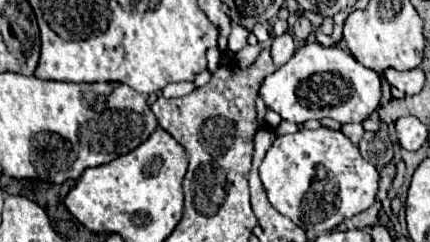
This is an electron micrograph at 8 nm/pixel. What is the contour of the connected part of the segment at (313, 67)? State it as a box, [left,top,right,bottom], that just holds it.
[259,42,381,124]

